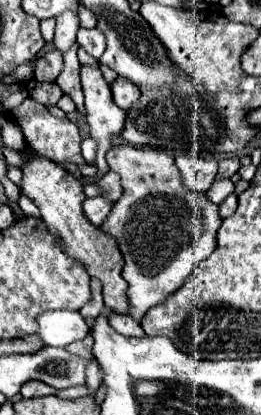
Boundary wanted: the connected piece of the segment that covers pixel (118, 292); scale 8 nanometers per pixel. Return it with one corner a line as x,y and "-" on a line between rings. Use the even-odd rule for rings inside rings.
46,157
30,159
28,163
24,163
22,173
24,173
24,179
20,185
21,193
28,195
38,205
48,229
52,229
52,233
56,233
56,237
62,239
68,253
72,253
72,257
76,257
78,261
84,261
84,267
88,269
90,277
96,277
102,281
106,307
116,313
126,313
128,311
128,297
126,297
128,283
122,277
124,257
116,245
116,239
104,233
100,227
92,225
90,219
84,215
82,203
86,195
84,195
82,183
76,181
72,175
68,175
56,163
48,161

